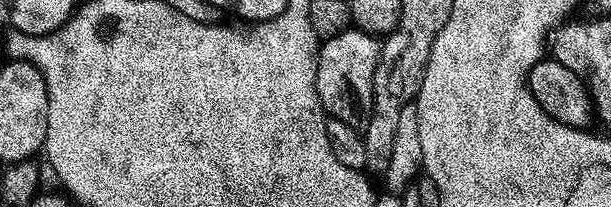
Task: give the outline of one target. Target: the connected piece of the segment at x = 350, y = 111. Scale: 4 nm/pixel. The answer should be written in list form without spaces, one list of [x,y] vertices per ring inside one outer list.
[[[355,27],[321,44],[316,55],[316,90],[331,120],[350,123],[355,129],[368,124],[368,114],[372,112],[372,80],[380,58],[380,46],[377,38]]]

